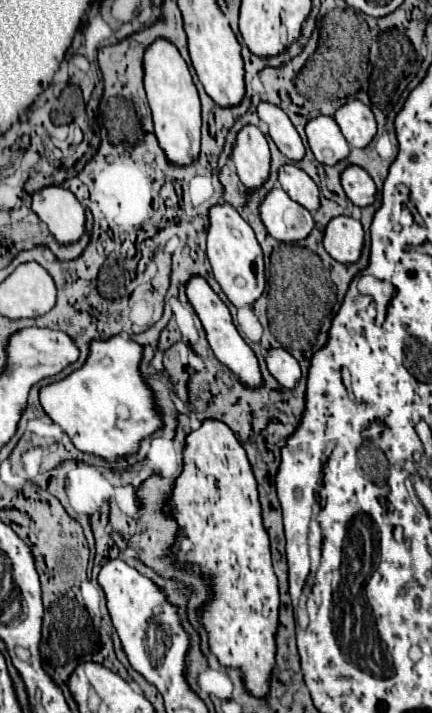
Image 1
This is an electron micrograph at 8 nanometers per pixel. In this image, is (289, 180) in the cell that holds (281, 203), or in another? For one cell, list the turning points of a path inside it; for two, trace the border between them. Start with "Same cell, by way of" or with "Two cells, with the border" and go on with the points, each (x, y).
Two cells, with the border (278, 185), (279, 188), (282, 188), (288, 194), (292, 201), (300, 203), (302, 207), (305, 207), (313, 214)

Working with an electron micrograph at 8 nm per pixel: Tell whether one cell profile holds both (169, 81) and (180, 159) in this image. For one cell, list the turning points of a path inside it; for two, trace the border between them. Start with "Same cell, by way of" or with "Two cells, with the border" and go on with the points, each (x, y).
Same cell, by way of (177, 120)

